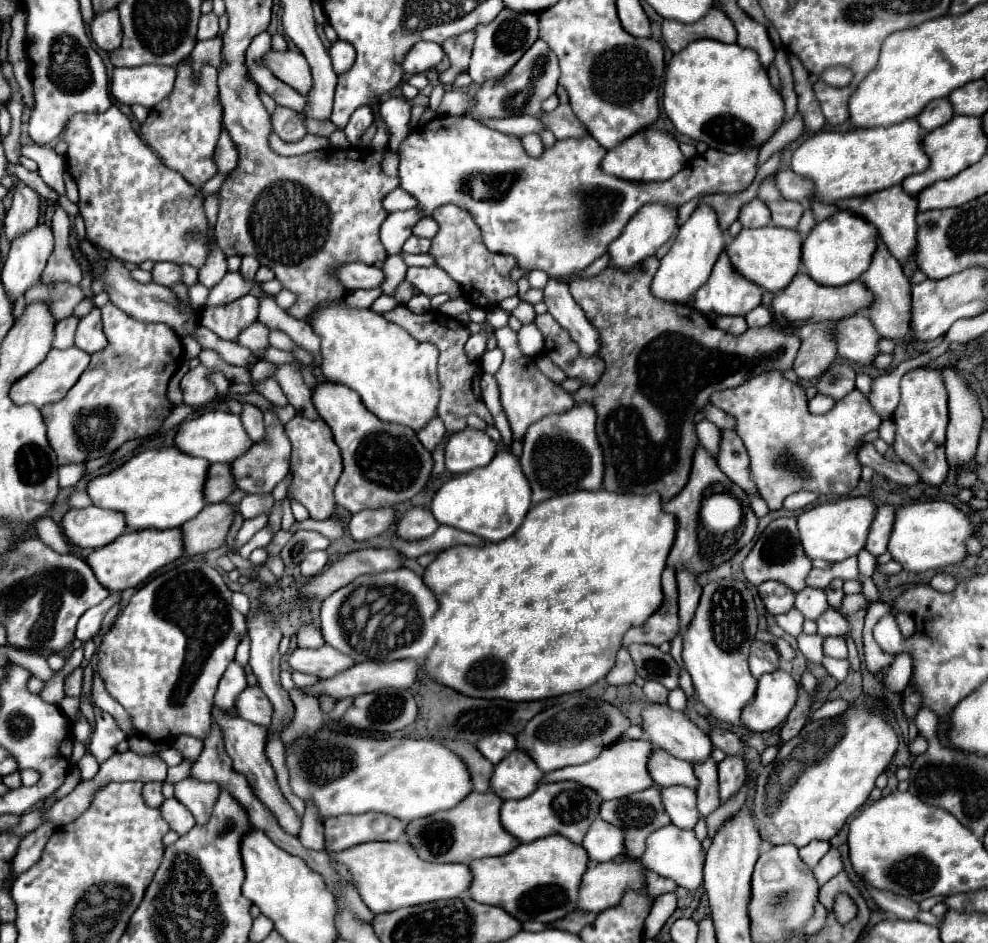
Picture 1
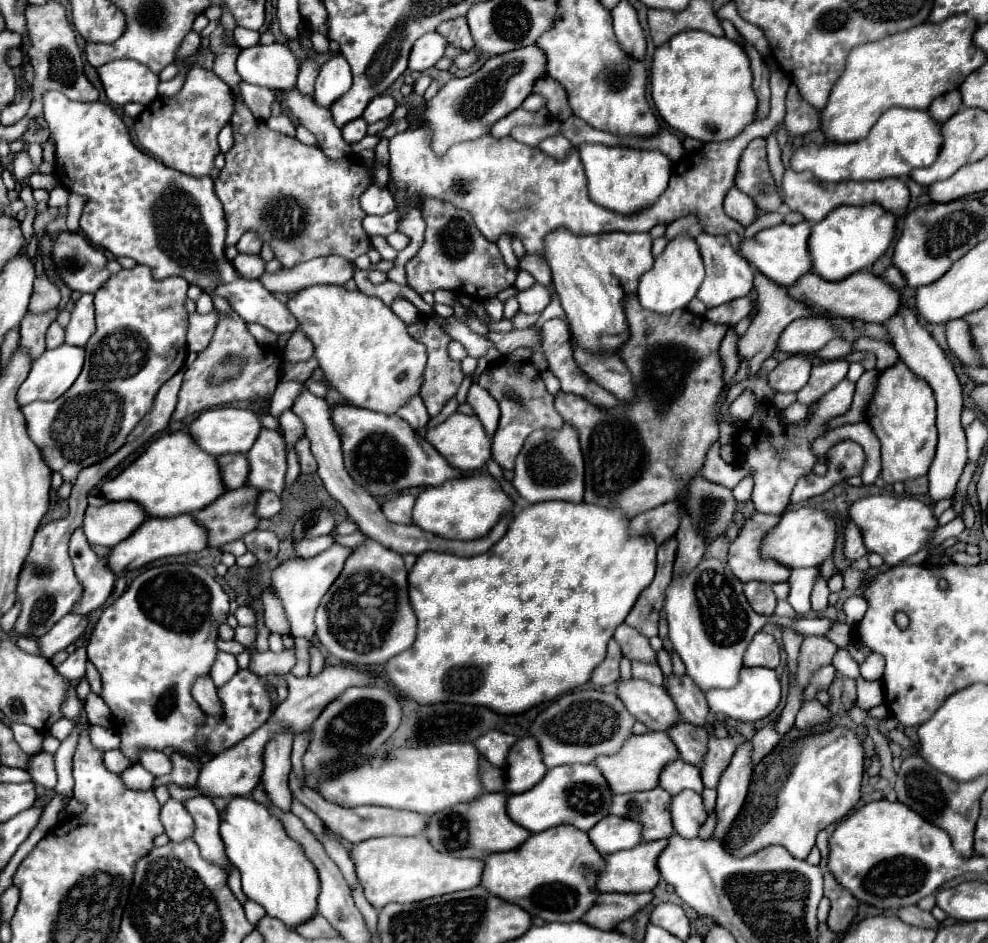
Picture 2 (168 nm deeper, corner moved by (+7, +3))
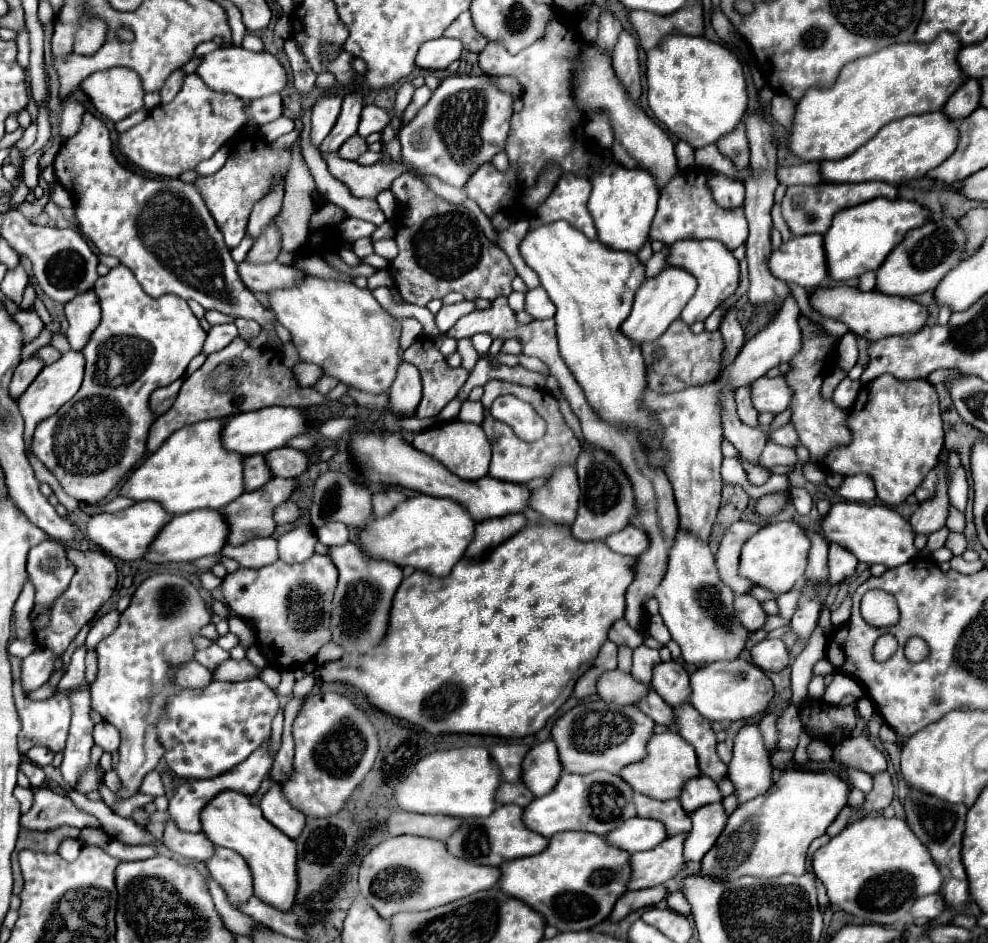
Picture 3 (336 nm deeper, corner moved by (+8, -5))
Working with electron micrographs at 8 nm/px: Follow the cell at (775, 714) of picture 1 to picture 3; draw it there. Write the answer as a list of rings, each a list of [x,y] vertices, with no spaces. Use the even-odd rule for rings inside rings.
[[[738,657],[734,661],[716,661],[704,667],[698,667],[690,675],[690,703],[692,707],[706,717],[708,721],[738,721],[750,719],[756,713],[764,711],[774,697],[772,681],[758,669],[754,663]]]

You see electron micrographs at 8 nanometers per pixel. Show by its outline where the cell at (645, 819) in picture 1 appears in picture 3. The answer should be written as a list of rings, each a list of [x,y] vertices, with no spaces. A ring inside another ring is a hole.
[[[638,793],[634,797],[634,803],[638,809],[638,817],[650,817],[650,819],[662,821],[668,829],[668,837],[674,837],[680,831],[690,831],[690,817],[682,809],[678,799],[658,801],[658,799],[650,799]]]

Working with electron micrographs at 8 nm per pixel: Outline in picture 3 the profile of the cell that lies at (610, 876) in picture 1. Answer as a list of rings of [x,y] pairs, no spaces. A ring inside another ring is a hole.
[[[678,833],[678,837],[670,837],[650,851],[634,853],[630,861],[632,879],[628,883],[628,889],[654,887],[682,873],[682,869],[686,867],[686,859],[682,853],[684,841],[686,833]]]

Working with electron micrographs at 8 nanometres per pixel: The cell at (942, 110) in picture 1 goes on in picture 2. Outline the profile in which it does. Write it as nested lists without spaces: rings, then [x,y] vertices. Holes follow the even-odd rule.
[[[951,91],[951,93],[945,93],[943,97],[937,97],[933,103],[931,103],[931,109],[927,109],[931,113],[931,117],[937,121],[937,123],[943,123],[947,121],[955,111],[961,109],[961,95],[959,91]]]

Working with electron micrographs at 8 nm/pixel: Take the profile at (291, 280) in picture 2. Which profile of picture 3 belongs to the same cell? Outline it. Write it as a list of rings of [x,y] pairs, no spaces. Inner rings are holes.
[[[240,261],[238,275],[252,293],[256,293],[256,291],[268,293],[274,289],[286,289],[286,287],[294,285],[306,273],[300,269],[294,269],[290,265],[280,265],[278,261],[270,261],[270,263]]]

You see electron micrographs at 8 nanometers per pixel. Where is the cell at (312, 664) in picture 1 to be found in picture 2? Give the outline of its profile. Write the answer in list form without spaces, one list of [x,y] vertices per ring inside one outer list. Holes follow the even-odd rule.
[[[295,647],[291,649],[283,649],[281,653],[273,653],[273,651],[265,651],[265,653],[253,653],[251,655],[251,665],[249,669],[261,677],[271,675],[271,673],[289,673],[295,665]]]

